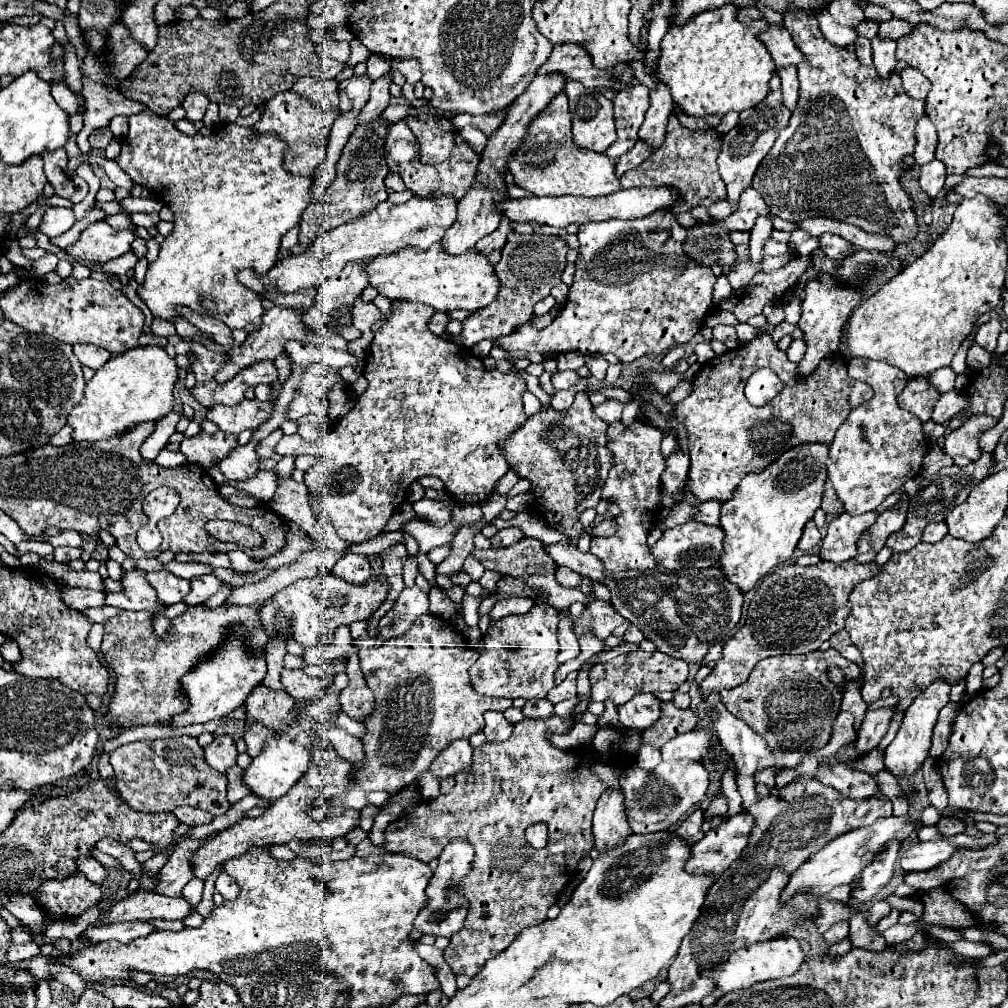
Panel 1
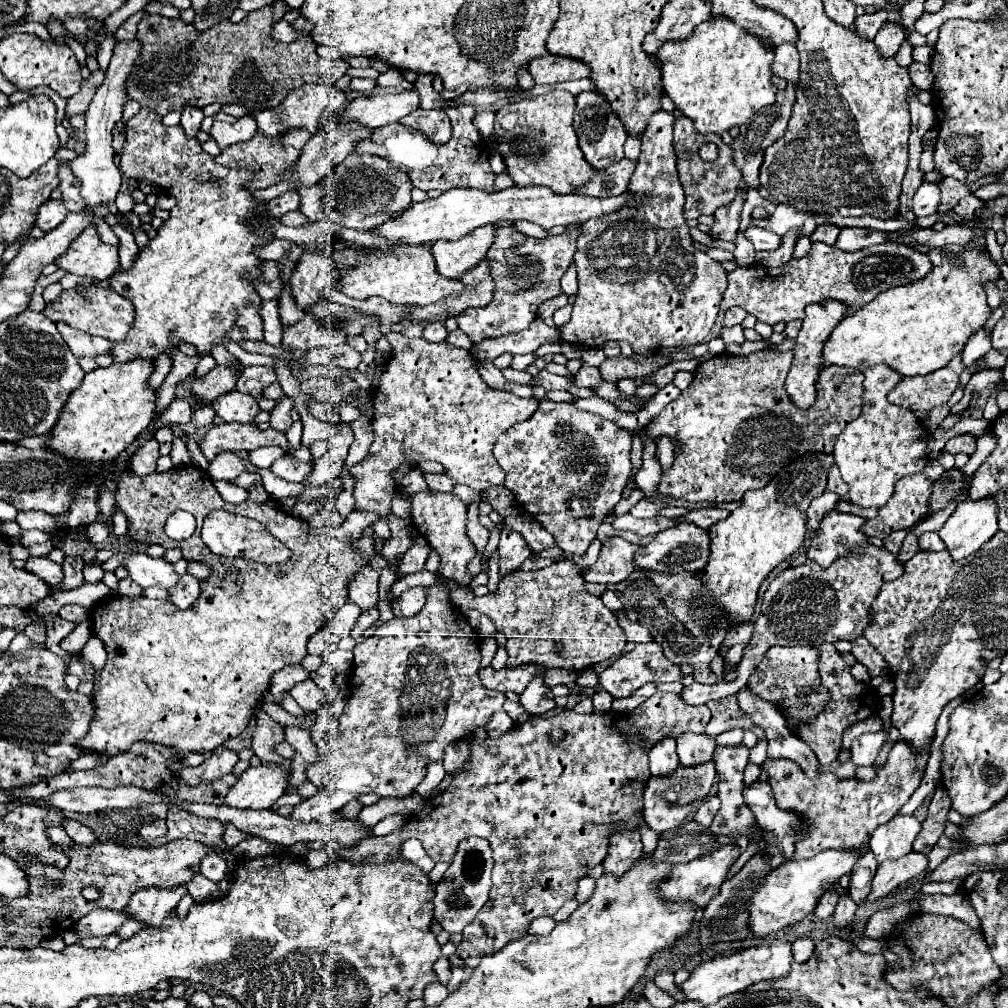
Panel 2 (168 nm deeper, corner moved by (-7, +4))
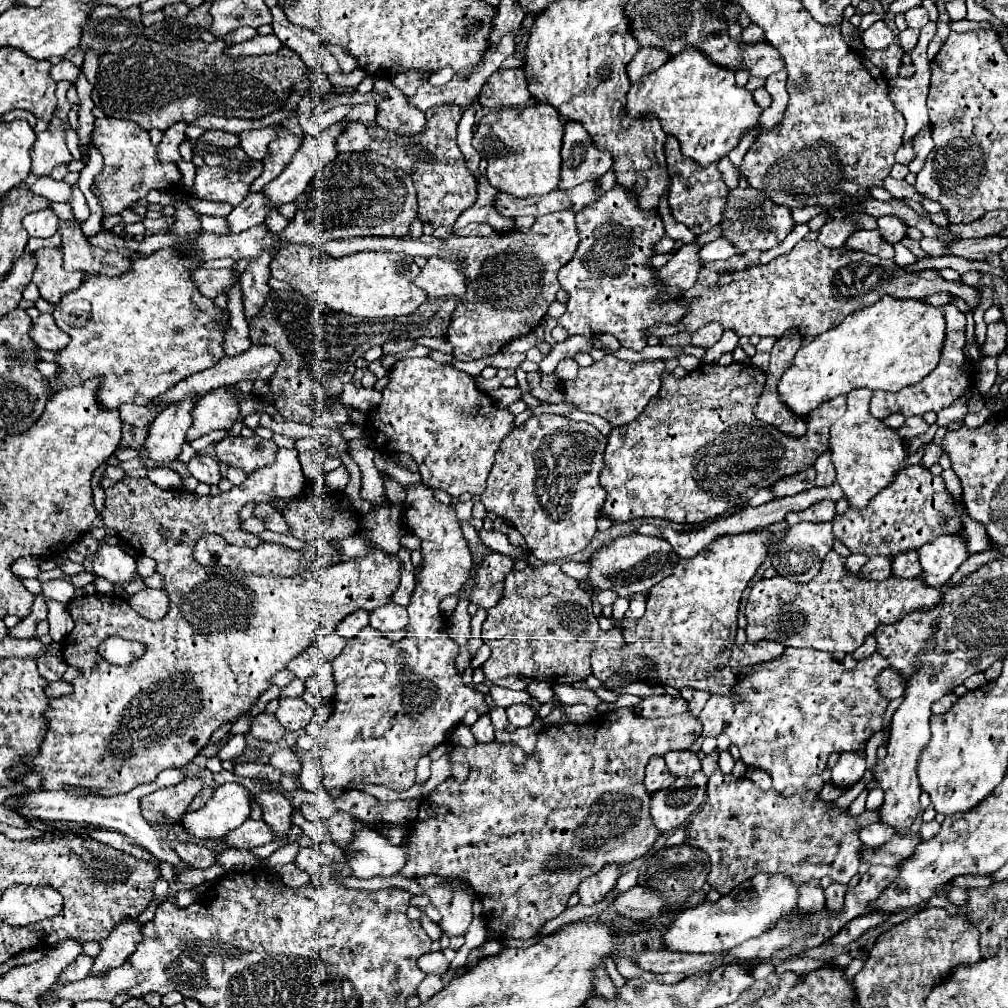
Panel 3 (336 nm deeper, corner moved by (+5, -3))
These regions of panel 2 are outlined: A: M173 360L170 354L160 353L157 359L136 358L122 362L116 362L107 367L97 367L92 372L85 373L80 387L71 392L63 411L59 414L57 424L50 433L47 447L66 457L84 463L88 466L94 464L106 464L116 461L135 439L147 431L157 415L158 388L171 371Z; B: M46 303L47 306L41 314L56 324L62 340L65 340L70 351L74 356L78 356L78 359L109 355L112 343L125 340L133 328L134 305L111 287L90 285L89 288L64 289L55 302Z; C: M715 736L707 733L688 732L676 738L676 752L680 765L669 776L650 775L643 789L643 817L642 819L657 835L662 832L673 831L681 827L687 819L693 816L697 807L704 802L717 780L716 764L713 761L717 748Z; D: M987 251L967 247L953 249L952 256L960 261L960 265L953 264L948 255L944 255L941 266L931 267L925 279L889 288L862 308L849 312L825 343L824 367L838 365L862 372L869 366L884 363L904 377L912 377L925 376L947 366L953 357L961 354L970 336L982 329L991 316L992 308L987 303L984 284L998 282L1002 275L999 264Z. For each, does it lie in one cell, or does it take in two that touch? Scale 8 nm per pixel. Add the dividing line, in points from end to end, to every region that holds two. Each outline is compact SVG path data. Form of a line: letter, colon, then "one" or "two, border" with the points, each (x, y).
A: two, border (154, 360), (154, 371), (148, 378), (148, 383), (157, 390)
B: two, border (56, 325), (62, 321), (86, 333), (104, 337), (112, 342)
C: two, border (712, 759), (692, 766), (680, 765)
D: one

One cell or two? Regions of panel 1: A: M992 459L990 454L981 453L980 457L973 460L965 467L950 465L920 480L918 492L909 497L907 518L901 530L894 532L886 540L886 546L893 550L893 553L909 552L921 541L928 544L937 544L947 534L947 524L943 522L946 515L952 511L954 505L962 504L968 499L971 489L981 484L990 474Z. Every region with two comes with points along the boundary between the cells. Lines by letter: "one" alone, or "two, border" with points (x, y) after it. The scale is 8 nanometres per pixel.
A: two, border (942, 521), (931, 522), (921, 532), (921, 540)

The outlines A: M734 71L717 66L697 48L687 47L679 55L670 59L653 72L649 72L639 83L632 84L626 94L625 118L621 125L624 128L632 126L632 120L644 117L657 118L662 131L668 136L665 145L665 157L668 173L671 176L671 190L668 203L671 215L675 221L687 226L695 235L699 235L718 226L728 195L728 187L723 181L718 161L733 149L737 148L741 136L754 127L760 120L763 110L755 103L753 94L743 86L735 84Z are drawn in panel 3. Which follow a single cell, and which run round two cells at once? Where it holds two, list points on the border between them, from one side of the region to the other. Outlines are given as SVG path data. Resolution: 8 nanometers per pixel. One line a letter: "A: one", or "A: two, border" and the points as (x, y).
A: two, border (668, 136), (677, 141), (680, 151), (685, 156), (703, 167), (717, 163)

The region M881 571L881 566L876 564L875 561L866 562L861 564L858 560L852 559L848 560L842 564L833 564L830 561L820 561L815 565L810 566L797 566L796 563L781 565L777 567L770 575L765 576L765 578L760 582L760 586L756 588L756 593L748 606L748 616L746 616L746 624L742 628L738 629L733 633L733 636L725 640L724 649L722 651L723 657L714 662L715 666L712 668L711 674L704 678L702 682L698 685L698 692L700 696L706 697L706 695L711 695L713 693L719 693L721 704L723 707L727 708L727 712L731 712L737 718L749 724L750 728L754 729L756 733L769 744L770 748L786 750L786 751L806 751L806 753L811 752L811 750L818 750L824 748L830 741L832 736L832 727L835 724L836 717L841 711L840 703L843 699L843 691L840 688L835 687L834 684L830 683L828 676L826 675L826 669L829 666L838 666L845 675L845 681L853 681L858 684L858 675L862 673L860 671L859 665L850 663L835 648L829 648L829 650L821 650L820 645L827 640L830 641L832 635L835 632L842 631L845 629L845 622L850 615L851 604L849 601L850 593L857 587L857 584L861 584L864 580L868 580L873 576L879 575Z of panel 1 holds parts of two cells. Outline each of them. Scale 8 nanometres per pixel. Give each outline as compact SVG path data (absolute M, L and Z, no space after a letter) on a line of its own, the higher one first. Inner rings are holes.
M855 559L840 565L830 563L830 561L820 561L812 566L797 566L796 563L791 563L777 567L773 573L765 576L760 582L760 586L756 588L756 593L748 606L746 624L723 642L723 657L714 662L715 666L712 668L711 674L697 684L700 696L703 698L706 695L737 688L740 684L746 683L756 664L770 656L810 654L810 652L819 650L820 645L827 640L830 641L835 632L845 629L845 622L851 611L849 596L854 587L864 580L879 575L880 571L881 566L875 561L861 564Z
M835 648L819 649L810 652L810 654L783 654L770 656L770 658L758 662L746 683L740 684L737 688L720 691L721 704L727 708L727 712L731 712L734 716L749 724L750 728L754 729L769 744L770 748L786 751L806 751L806 753L824 748L832 736L834 720L841 711L840 703L843 699L843 691L831 684L826 675L826 669L829 666L838 666L845 675L846 682L853 681L858 684L858 675L862 673L859 665L850 663L850 660L841 656Z

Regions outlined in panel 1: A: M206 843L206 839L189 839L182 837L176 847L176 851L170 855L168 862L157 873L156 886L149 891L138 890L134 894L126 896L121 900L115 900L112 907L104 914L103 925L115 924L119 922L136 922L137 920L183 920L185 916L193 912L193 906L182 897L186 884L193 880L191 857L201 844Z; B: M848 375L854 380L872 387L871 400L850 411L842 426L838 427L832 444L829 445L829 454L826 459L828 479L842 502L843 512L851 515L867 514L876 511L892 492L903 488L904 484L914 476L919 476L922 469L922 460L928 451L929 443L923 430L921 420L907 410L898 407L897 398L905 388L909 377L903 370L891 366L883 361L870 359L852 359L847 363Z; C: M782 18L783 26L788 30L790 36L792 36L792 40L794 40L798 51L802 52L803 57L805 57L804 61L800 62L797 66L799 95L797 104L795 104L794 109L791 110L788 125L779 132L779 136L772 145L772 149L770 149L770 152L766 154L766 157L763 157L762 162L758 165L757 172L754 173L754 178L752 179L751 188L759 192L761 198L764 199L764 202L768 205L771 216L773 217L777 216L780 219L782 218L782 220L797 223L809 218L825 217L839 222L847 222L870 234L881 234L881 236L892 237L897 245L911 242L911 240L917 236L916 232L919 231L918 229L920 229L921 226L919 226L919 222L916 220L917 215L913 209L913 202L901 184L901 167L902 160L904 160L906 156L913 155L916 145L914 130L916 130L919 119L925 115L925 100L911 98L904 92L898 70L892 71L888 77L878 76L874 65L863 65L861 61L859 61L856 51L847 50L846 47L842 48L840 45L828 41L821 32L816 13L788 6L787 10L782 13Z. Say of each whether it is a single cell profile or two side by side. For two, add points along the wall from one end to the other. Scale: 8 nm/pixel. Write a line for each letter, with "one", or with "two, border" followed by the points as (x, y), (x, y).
A: two, border (148, 891), (167, 895), (171, 898), (181, 897)
B: one
C: one

